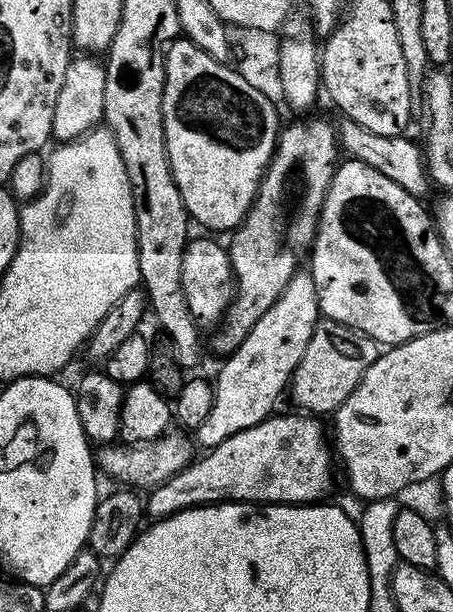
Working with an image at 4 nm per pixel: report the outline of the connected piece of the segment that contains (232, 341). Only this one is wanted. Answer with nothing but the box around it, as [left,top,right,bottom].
[213,118,340,354]

